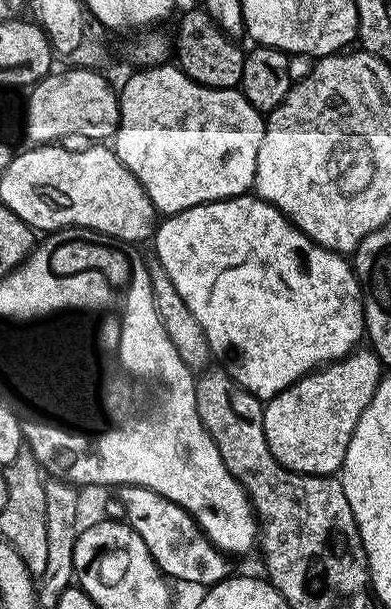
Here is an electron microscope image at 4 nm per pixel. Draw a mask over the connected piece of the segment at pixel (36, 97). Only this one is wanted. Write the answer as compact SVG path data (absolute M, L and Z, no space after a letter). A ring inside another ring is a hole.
M65 68L62 74L57 74L58 72L50 72L47 77L43 79L42 82L37 83L36 86L32 87L28 91L29 99L25 102L25 134L30 139L28 140L33 144L57 144L62 140L69 140L65 138L73 138L78 134L79 137L85 138L81 140L109 140L112 139L113 135L117 133L117 125L119 124L119 116L121 115L121 103L119 101L118 91L113 90L113 86L104 77L104 73L98 72L96 70L90 69L78 69L78 68Z

